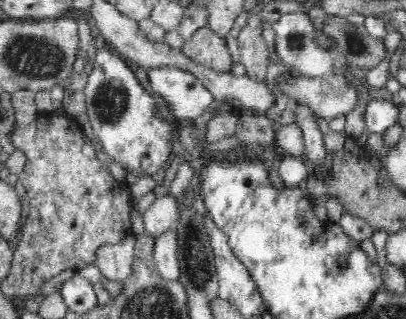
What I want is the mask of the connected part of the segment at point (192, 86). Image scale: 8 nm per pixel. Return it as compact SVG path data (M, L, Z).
M174 64L148 70L152 90L159 99L169 103L174 120L196 119L212 105L213 94L191 72Z

